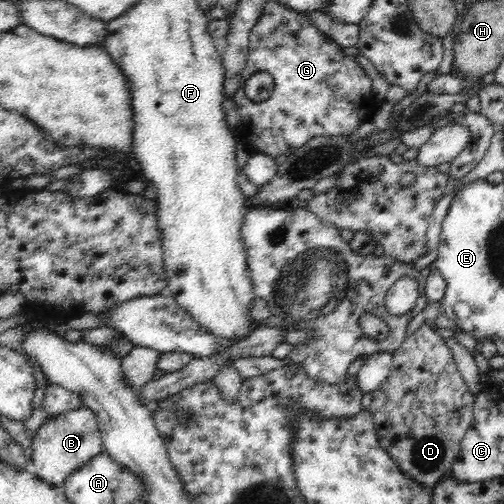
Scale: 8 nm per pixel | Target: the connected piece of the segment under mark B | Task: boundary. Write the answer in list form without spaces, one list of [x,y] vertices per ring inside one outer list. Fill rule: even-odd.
[[[78,407],[58,416],[47,419],[46,423],[37,430],[37,435],[30,448],[34,450],[30,469],[34,474],[48,481],[51,486],[63,486],[64,480],[70,473],[82,468],[90,458],[103,451],[98,423],[94,414],[87,408]]]

